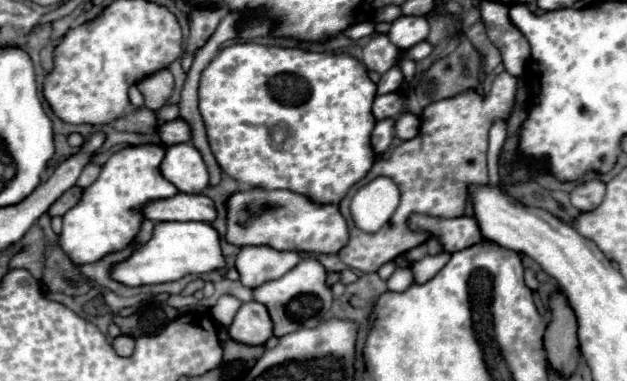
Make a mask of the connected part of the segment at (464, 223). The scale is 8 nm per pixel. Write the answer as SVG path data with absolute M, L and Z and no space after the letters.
M412 214L410 228L428 230L434 236L438 236L446 252L458 252L486 240L478 228L476 218L468 218L468 216L440 220L440 218L430 218L424 214Z

